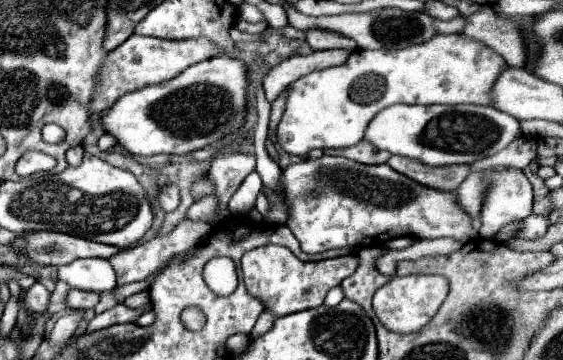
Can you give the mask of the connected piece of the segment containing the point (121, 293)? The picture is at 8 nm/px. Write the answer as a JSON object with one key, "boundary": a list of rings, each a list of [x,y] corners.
{"boundary":[[[150,277],[150,279],[146,279],[146,281],[139,281],[116,287],[114,289],[114,293],[117,303],[122,303],[127,297],[144,291],[144,289],[148,289],[148,287],[150,287],[150,283],[152,283],[152,279],[154,279],[154,277]]]}

